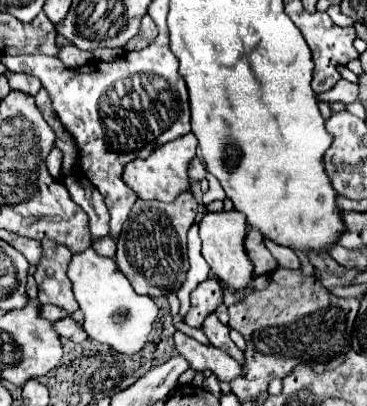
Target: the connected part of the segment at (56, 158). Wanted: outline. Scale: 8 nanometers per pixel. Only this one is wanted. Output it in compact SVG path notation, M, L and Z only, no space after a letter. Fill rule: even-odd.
M53 146L47 156L47 168L53 178L61 178L61 162L63 162L63 152L57 146Z

